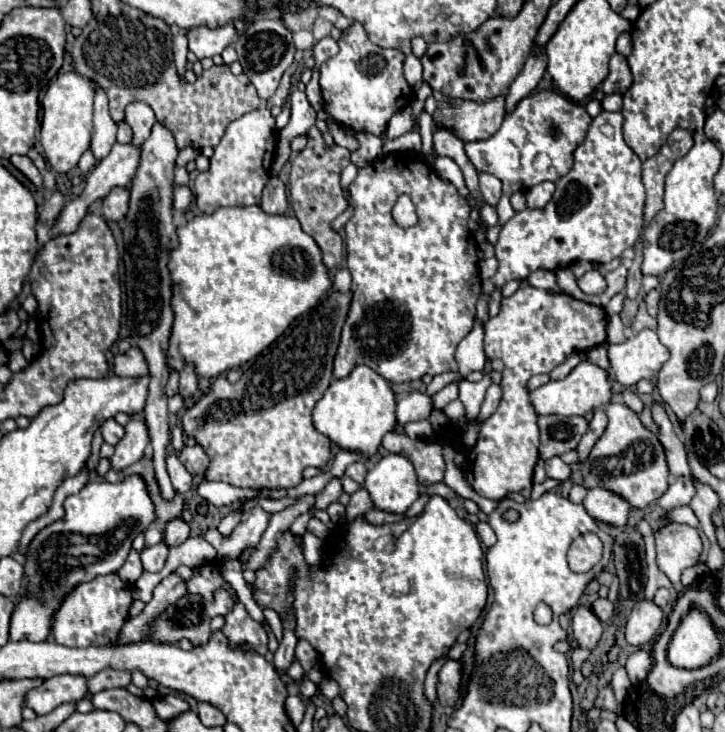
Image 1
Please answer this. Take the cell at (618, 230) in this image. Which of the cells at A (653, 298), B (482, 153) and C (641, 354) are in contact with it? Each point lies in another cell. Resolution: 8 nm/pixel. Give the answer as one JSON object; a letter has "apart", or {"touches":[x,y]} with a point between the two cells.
{"A":"apart","B":{"touches":[574,151]},"C":"apart"}

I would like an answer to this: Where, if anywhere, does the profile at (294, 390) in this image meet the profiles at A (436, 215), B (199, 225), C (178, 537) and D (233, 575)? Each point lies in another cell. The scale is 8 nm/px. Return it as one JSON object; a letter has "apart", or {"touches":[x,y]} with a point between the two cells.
{"A":{"touches":[340,334]},"B":{"touches":[288,329]},"C":"apart","D":"apart"}

